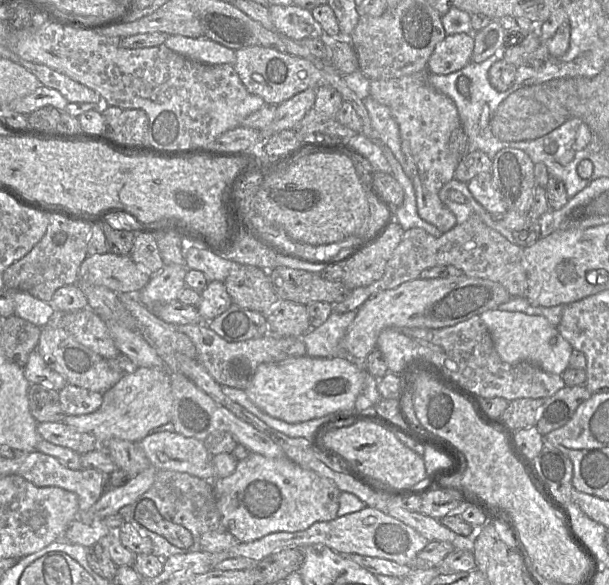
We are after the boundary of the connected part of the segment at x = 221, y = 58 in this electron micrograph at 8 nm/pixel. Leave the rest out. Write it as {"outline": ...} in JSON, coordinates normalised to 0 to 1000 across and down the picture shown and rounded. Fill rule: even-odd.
{"outline":[[[281,60],[269,77],[282,87],[307,99],[348,109],[379,109],[388,104],[388,89],[337,62],[314,65],[296,60]]]}

